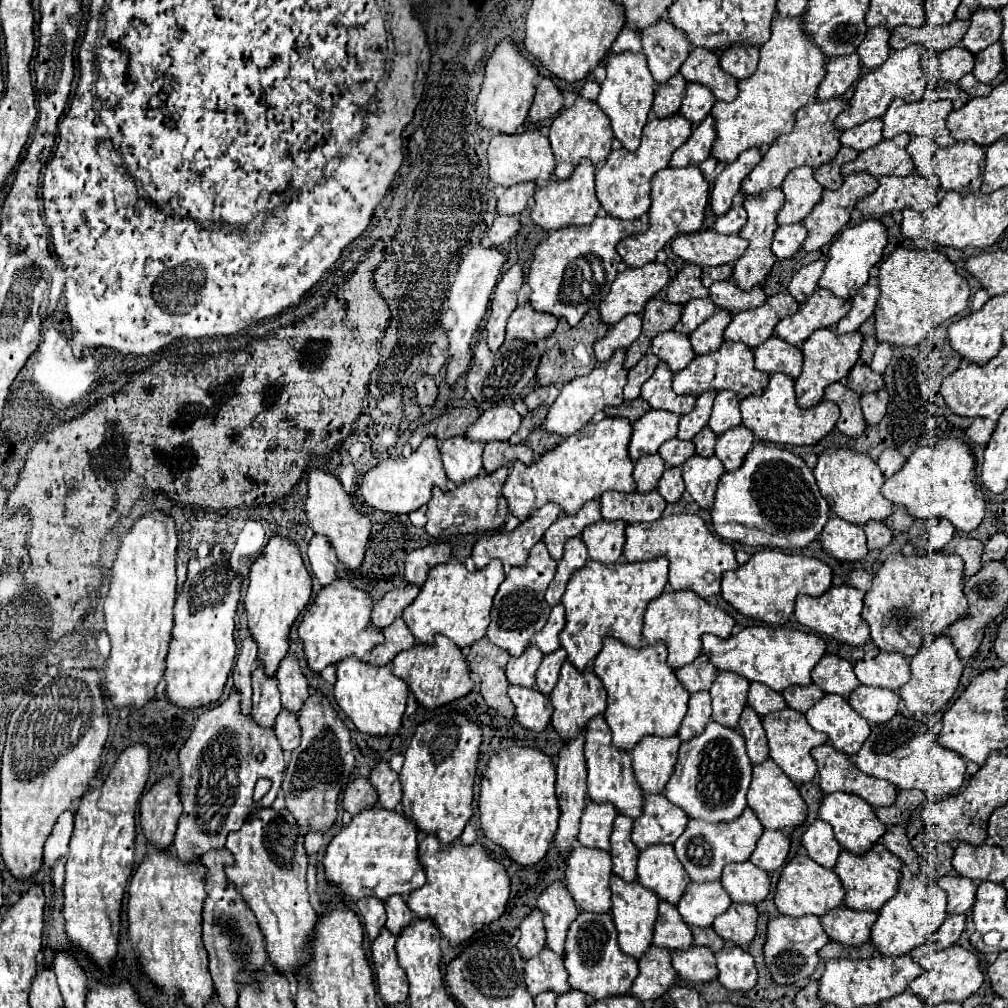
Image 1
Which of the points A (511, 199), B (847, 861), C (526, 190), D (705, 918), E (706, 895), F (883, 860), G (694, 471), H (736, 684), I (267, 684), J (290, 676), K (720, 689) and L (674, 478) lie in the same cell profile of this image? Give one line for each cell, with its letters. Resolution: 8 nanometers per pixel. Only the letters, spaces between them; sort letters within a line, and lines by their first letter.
A C
B F
D E
G
H K
I
J
L

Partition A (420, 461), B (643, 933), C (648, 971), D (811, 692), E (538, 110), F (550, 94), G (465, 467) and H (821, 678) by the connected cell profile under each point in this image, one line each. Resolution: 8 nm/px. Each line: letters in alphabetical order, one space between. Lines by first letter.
A
B
C
D
E F
G
H

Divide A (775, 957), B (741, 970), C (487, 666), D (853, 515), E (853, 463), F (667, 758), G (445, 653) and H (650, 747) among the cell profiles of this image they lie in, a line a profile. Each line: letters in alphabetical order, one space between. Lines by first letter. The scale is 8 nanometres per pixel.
A
B
C
D E
F H
G

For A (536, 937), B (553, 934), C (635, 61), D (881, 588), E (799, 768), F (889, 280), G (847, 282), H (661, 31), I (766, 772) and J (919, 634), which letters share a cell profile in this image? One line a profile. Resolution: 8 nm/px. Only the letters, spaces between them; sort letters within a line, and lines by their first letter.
A
B
C
D J
E
F
G
H
I

